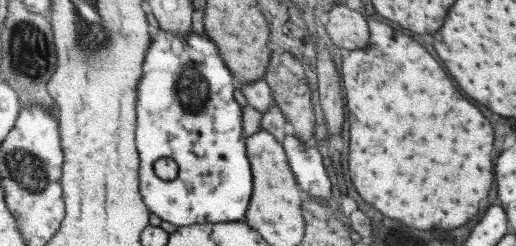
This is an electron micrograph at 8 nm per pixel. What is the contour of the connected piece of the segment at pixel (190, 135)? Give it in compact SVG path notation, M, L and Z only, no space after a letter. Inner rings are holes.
M192 31L188 37L176 35L176 33L158 34L153 39L150 50L147 53L147 59L144 66L143 79L139 85L139 101L138 101L138 121L140 121L140 131L138 131L137 147L141 157L140 181L141 191L144 201L151 208L151 212L164 221L182 227L186 225L196 225L200 223L224 223L244 221L247 217L247 211L251 205L251 199L254 190L253 169L251 168L251 159L247 154L247 136L243 126L243 107L234 99L234 91L236 91L236 79L228 64L225 62L221 54L218 44L214 43L205 33L198 35L196 31ZM162 157L171 157L178 165L179 173L177 178L172 181L164 181L156 175L154 165L158 159Z

